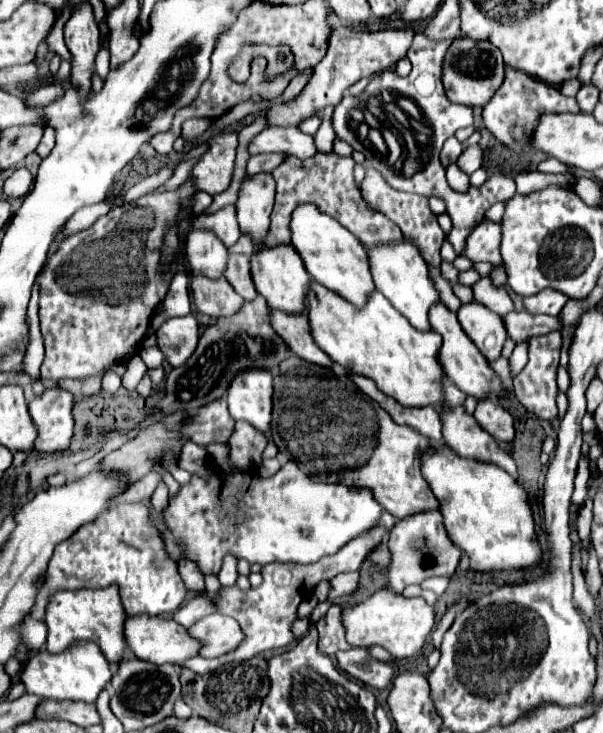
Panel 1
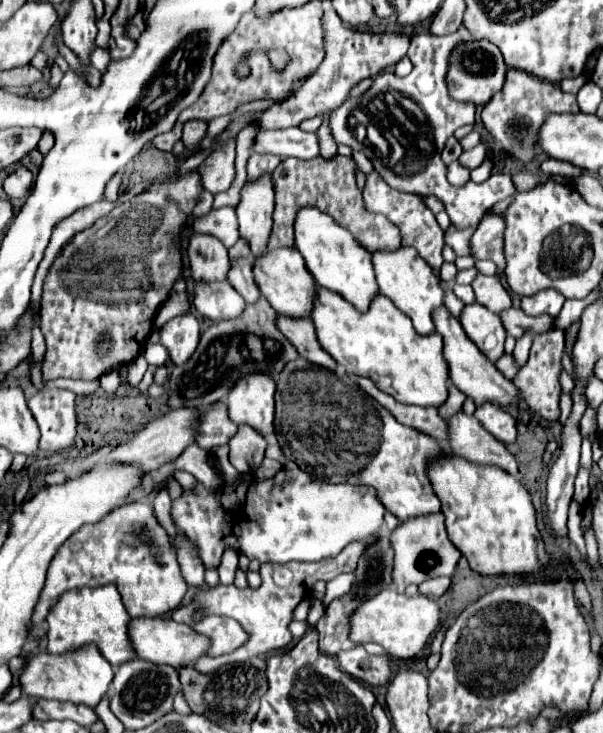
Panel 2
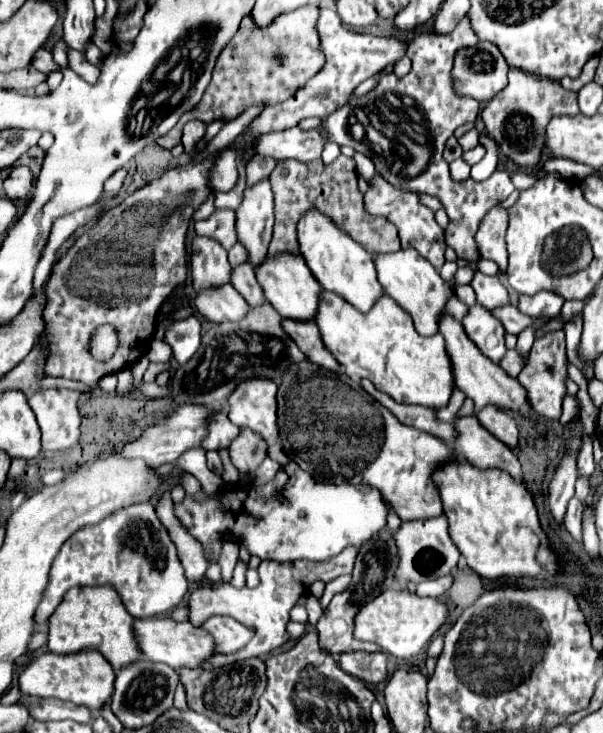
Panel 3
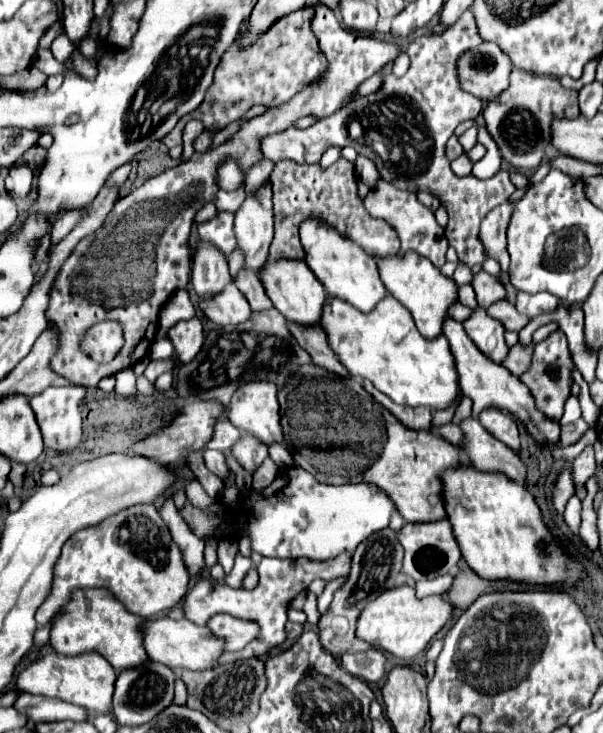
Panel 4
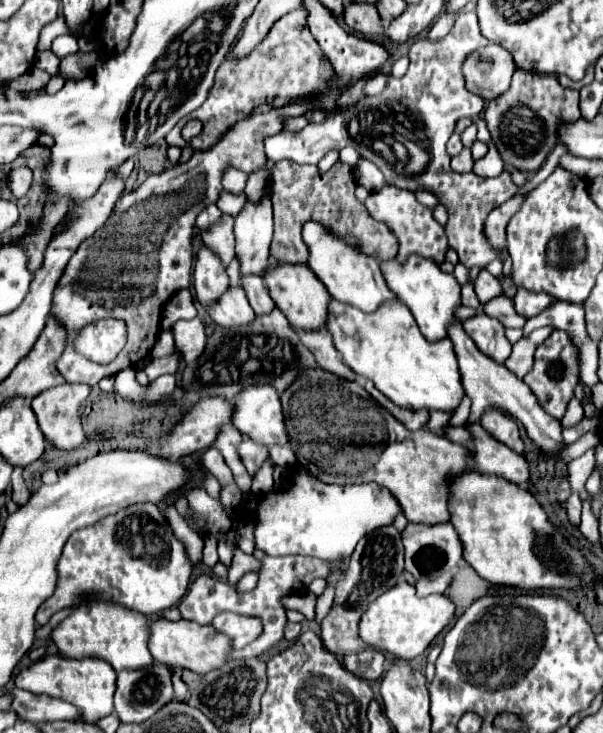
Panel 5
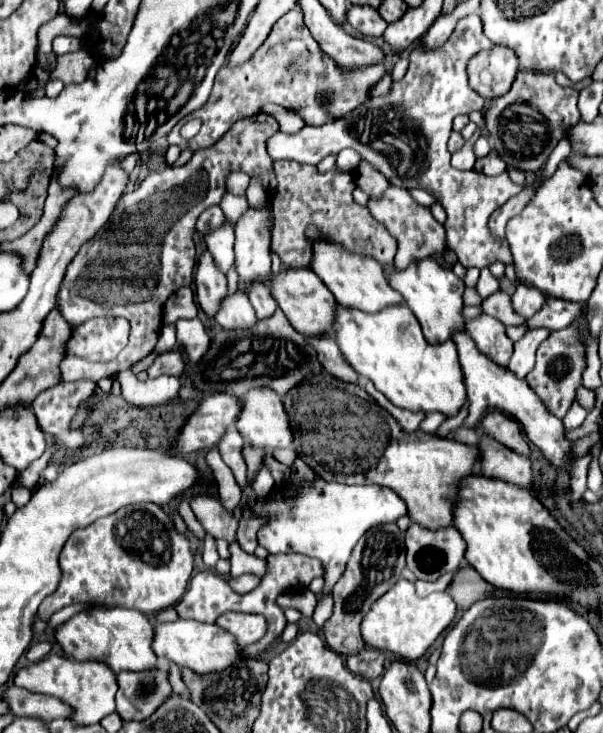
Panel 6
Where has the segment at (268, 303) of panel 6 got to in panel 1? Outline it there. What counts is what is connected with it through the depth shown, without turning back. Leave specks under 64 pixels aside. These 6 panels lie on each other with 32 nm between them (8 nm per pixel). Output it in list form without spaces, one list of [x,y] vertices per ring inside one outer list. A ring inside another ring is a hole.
[[[232,254],[228,256],[228,268],[226,268],[226,280],[232,284],[232,288],[246,300],[250,302],[252,298],[258,296],[252,274],[250,274],[250,258],[242,254]]]

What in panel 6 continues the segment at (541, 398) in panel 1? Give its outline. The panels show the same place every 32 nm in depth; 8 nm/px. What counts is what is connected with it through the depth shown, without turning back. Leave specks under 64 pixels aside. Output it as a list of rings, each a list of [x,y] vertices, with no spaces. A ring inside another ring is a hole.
[[[578,326],[550,332],[550,336],[540,344],[540,348],[536,352],[534,370],[526,376],[528,386],[542,398],[546,408],[556,418],[566,416],[566,412],[570,410],[570,406],[576,398],[576,390],[582,384],[582,372],[586,368],[586,344],[584,344],[584,340],[580,340],[580,336],[582,336],[582,332]]]

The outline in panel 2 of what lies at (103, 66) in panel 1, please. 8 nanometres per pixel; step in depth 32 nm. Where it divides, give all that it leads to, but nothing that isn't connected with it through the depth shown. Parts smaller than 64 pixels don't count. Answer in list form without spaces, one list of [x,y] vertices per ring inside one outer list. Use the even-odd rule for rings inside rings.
[[[96,47],[91,53],[90,60],[91,64],[98,69],[102,74],[106,71],[108,62],[110,61],[110,54],[107,50],[100,50],[102,48]]]

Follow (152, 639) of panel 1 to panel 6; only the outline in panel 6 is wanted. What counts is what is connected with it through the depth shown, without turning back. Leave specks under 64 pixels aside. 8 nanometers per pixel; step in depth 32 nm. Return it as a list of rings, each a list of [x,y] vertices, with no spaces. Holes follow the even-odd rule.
[[[176,620],[176,622],[156,624],[154,630],[156,630],[156,636],[154,636],[152,650],[156,652],[156,656],[174,660],[178,666],[192,668],[198,674],[220,672],[242,656],[242,648],[236,644],[236,638],[230,632],[224,632],[224,628],[220,628],[216,624],[200,624],[194,620]]]

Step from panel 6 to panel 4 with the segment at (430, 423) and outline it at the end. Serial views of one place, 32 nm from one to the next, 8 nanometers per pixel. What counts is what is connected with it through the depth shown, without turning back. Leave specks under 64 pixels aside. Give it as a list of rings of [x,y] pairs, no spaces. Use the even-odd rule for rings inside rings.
[[[446,408],[446,410],[434,410],[432,412],[432,426],[438,428],[440,424],[448,424],[452,422],[452,416],[454,416],[454,408]]]

